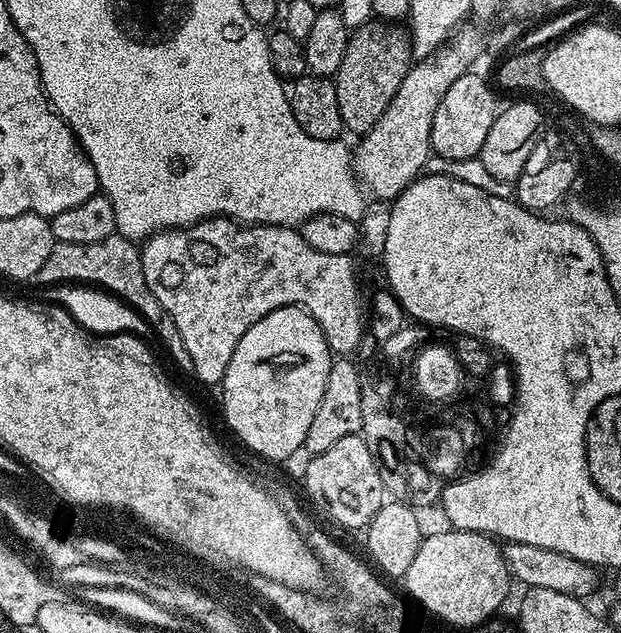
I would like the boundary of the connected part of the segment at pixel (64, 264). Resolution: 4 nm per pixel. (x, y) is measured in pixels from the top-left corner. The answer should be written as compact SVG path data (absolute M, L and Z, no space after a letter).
M119 235L107 237L98 243L66 243L53 244L50 259L38 271L35 280L41 286L79 283L84 286L95 286L107 290L113 296L120 298L125 304L132 306L148 321L149 326L164 340L170 356L176 360L176 365L184 371L191 370L190 355L186 351L186 343L182 343L182 335L178 335L178 327L174 327L174 319L166 315L162 303L154 299L150 287L146 287L146 275L142 275L142 259L137 242Z

